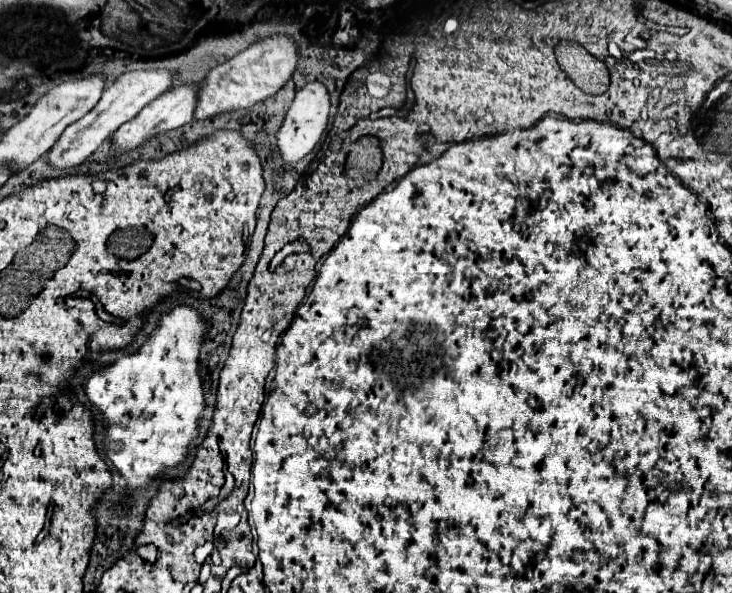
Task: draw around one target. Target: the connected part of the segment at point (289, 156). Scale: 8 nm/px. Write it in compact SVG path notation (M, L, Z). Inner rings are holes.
M309 81L293 99L293 105L289 107L285 121L279 129L279 141L277 147L281 151L281 157L287 165L295 165L301 157L305 157L321 139L327 123L329 123L329 111L331 111L331 99L329 91L321 81Z

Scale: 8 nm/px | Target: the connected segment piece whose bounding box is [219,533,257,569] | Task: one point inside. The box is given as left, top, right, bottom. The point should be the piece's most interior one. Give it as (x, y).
(236, 551)

